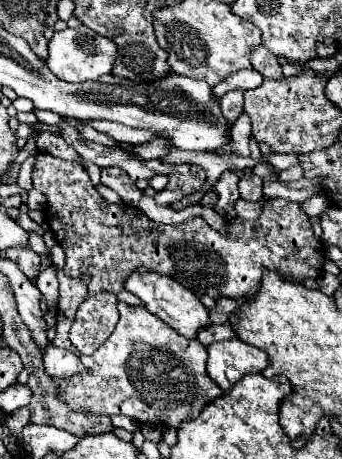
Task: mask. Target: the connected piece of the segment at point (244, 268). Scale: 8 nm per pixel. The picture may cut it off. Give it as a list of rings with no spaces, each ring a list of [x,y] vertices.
[[[38,153],[34,171],[32,171],[32,185],[34,189],[42,191],[48,197],[46,203],[46,221],[50,229],[56,235],[56,241],[66,253],[66,265],[64,273],[68,277],[80,277],[80,275],[90,275],[88,283],[88,299],[78,307],[72,331],[70,331],[70,341],[82,355],[92,355],[112,333],[118,321],[118,299],[116,295],[122,291],[126,277],[136,271],[140,265],[148,267],[154,273],[168,275],[176,279],[180,285],[190,289],[194,295],[210,295],[212,299],[220,297],[230,297],[230,299],[250,299],[260,291],[260,281],[262,281],[262,271],[270,269],[280,273],[282,277],[290,281],[302,283],[304,279],[316,279],[322,273],[322,263],[324,263],[324,245],[314,239],[312,235],[312,225],[308,215],[300,209],[300,203],[290,203],[284,199],[268,199],[264,201],[262,215],[256,221],[244,221],[244,219],[234,219],[228,223],[228,235],[220,235],[214,231],[204,219],[192,217],[182,225],[160,225],[152,219],[148,219],[142,211],[126,207],[126,205],[110,205],[106,203],[94,189],[86,169],[80,163],[70,163],[62,161],[58,157],[52,157],[48,153]]]

